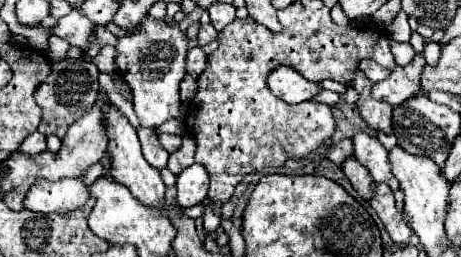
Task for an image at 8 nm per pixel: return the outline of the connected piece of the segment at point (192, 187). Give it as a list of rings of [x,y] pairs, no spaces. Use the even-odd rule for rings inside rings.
[[[193,163],[191,167],[183,169],[181,175],[177,175],[177,203],[183,209],[203,203],[207,199],[207,189],[207,171],[199,163]]]

